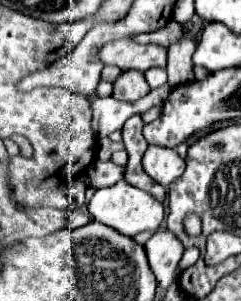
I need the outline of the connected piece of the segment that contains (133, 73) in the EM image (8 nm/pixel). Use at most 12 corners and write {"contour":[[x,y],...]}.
{"contour":[[126,70],[116,78],[112,96],[134,102],[150,92],[144,74]]}

